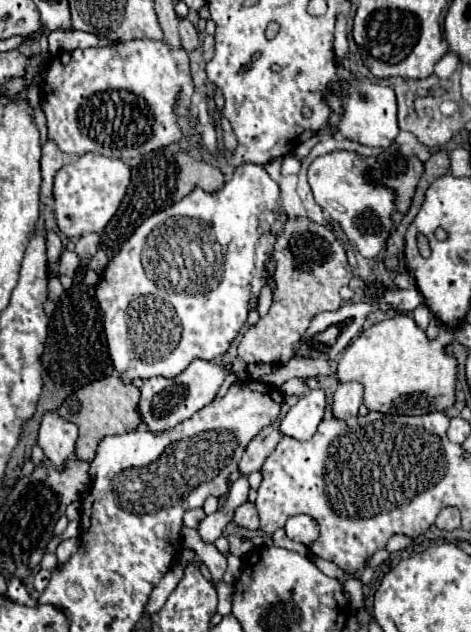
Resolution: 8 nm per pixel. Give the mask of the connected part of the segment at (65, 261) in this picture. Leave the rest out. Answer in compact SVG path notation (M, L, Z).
M62 253L60 263L58 263L58 267L60 267L60 275L70 275L70 277L72 277L72 275L76 273L78 265L80 265L78 255L74 255L74 253Z

